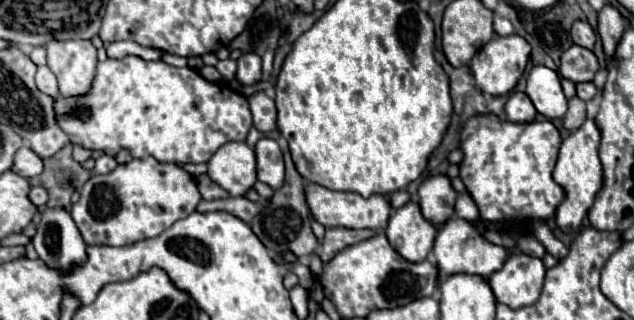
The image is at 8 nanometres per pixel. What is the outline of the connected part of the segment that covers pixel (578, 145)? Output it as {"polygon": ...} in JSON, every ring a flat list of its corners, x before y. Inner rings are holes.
{"polygon":[[589,118,581,128,577,128,573,134,569,134,559,148,559,158,557,166,553,170,553,180,563,188,565,198,555,210,555,222,565,224,565,232,575,234,581,228,583,218,587,216,587,210,593,206,595,194,601,188,601,162,597,156,597,146,599,146,599,130,595,122],[565,218,565,222,563,222]]}

